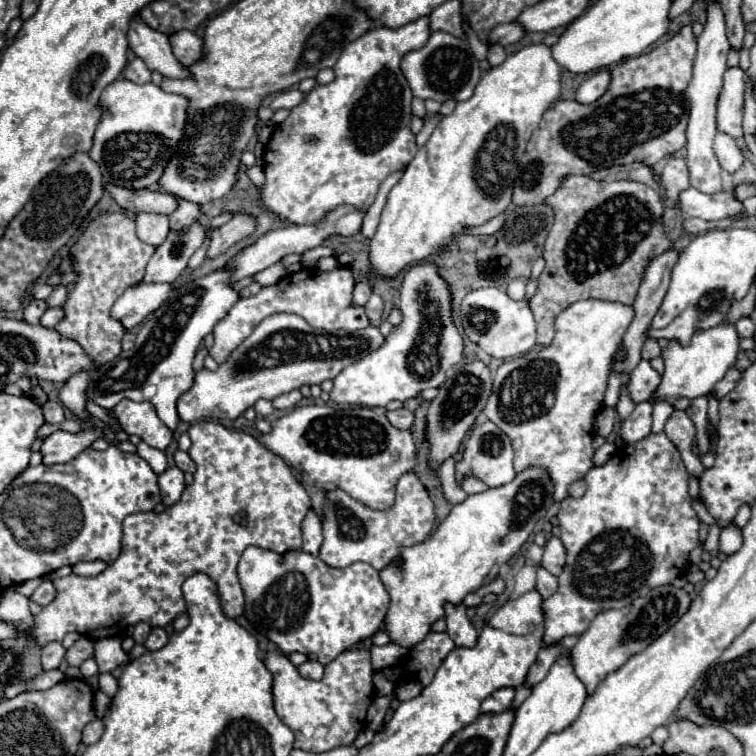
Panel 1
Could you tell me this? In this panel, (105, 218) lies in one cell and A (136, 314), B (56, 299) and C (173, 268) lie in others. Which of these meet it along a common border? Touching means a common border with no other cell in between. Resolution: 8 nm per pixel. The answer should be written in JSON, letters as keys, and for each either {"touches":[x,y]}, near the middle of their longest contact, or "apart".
{"A":{"touches":[114,303]},"B":{"touches":[65,300]},"C":{"touches":[147,264]}}

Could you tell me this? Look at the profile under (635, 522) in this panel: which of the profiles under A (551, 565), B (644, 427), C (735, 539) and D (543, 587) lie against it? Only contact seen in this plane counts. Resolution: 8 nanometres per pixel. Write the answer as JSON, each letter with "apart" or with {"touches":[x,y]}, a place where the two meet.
{"A":{"touches":[565,554]},"B":{"touches":[637,440]},"C":"apart","D":{"touches":[556,591]}}

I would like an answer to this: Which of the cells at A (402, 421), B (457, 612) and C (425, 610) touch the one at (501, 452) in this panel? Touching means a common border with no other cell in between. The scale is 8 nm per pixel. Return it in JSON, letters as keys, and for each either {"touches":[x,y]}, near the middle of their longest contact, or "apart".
{"A":"apart","B":"apart","C":{"touches":[504,484]}}

